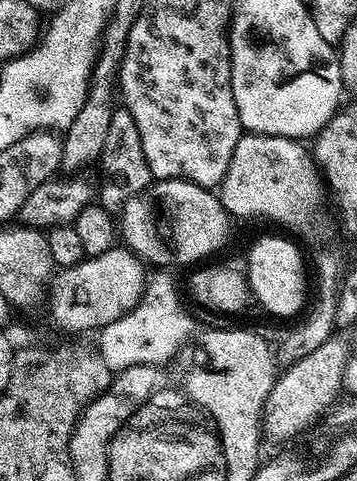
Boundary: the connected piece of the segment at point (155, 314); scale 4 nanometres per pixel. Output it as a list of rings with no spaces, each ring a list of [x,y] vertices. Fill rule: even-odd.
[[[170,272],[154,273],[149,275],[146,291],[142,293],[142,300],[136,304],[136,308],[132,308],[124,316],[120,316],[120,320],[112,320],[112,324],[105,326],[97,335],[97,353],[102,355],[104,364],[108,364],[108,368],[112,372],[121,372],[133,366],[165,367],[173,361],[182,346],[191,341],[192,335],[195,333],[194,318],[186,311],[186,306],[182,303],[181,296],[178,295],[178,286],[174,283],[173,276],[170,275]]]

